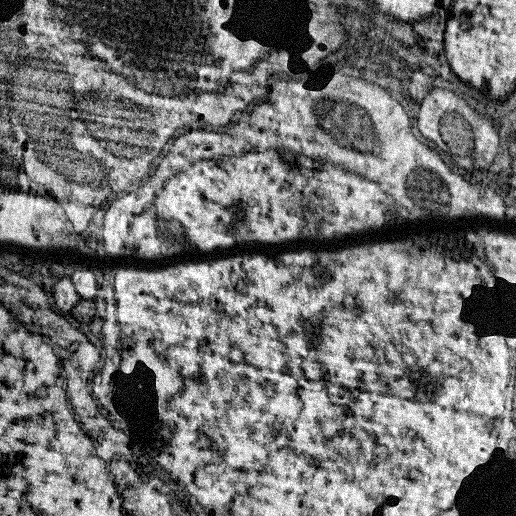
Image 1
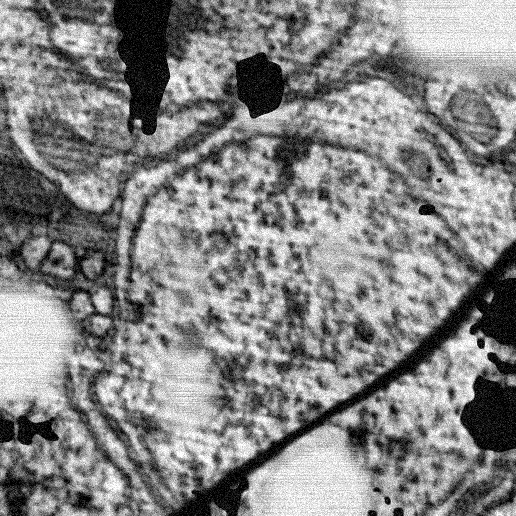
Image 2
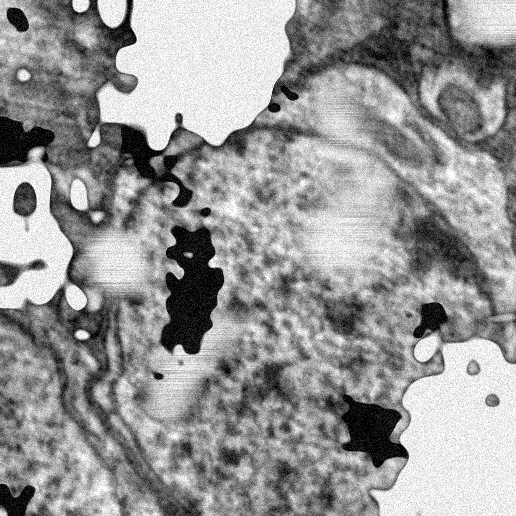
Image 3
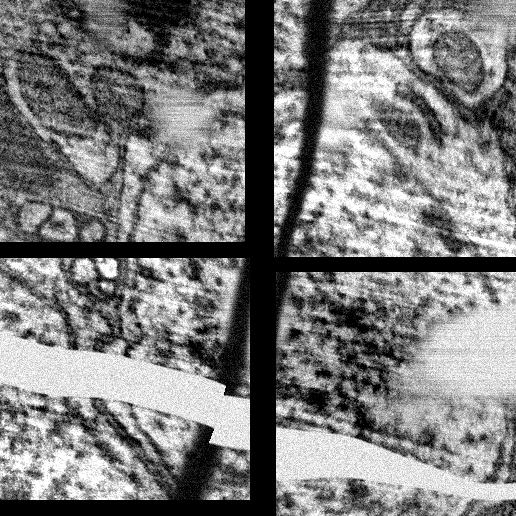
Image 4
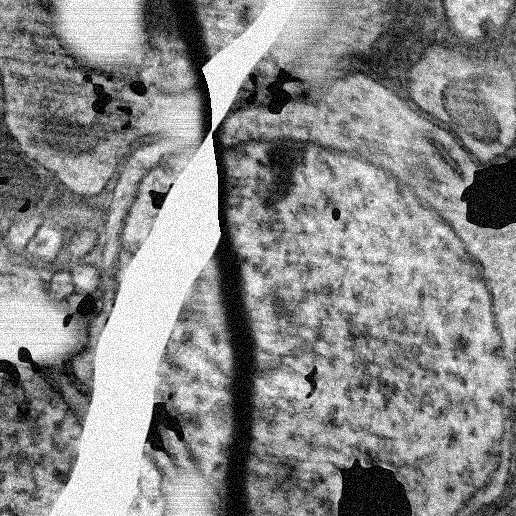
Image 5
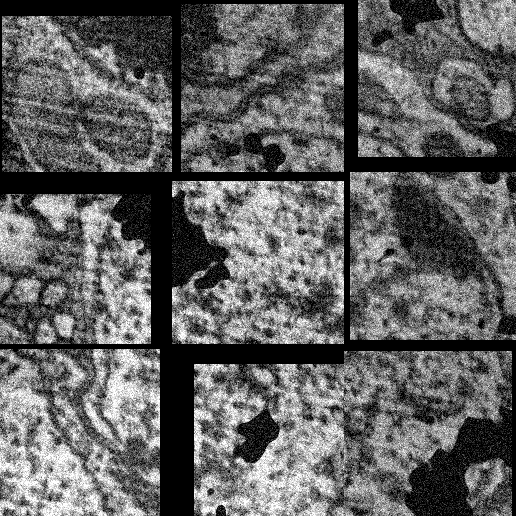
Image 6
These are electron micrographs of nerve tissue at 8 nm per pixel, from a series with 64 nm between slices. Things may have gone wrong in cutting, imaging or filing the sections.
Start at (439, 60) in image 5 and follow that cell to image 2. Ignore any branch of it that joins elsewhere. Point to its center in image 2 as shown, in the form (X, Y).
(503, 94)

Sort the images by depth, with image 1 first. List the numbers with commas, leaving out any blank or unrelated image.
1, 6, 3, 4, 2, 5

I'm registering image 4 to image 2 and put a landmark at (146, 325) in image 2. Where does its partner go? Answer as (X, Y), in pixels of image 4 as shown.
(157, 293)

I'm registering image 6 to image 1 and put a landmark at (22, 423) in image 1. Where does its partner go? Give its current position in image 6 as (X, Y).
(10, 442)

